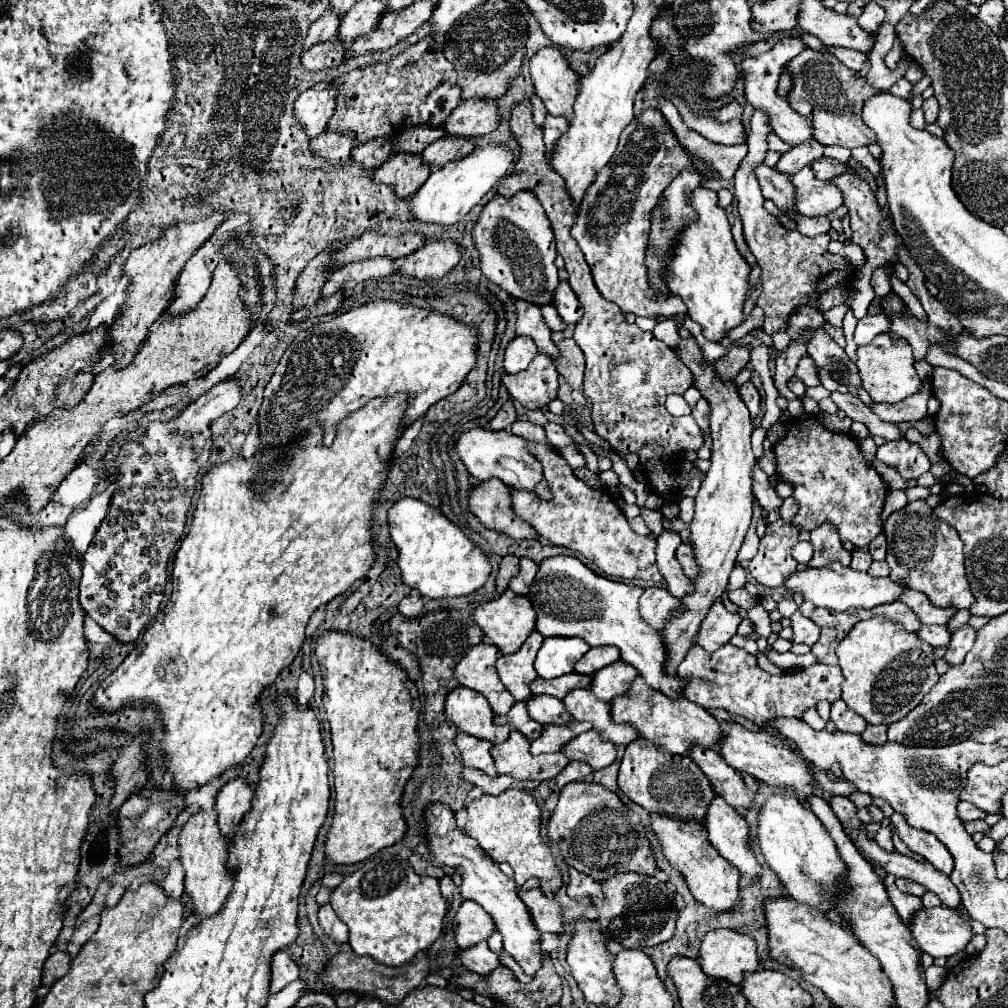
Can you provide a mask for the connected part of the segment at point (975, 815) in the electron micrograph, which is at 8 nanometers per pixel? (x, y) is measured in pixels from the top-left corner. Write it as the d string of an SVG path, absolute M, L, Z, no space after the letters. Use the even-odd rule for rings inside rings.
M959 802L959 804L957 804L957 816L959 816L961 820L983 820L983 818L985 818L985 814L979 812L979 808L975 808L975 806L969 804L969 802Z

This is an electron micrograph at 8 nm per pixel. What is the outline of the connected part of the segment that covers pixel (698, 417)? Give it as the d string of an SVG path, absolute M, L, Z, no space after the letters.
M701 398L699 402L697 402L697 406L693 408L693 418L695 418L695 422L699 424L699 428L703 430L703 432L709 432L709 416L711 416L711 406L707 404L707 400L705 398Z

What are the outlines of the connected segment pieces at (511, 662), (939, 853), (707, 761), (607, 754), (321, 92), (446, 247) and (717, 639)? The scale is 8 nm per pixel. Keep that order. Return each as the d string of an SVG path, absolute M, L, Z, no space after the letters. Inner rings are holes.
M533 630L517 652L503 654L497 660L499 680L515 696L515 700L527 700L527 696L531 696L527 684L537 678L533 660L541 642L543 642L543 636L537 630Z
M893 812L893 816L891 816L891 824L897 828L899 838L909 846L909 850L925 856L941 874L945 874L945 876L951 874L953 858L949 854L949 850L931 832L911 828L905 822L905 818L899 816L897 812Z
M695 744L691 746L689 756L709 778L713 792L719 794L729 806L747 808L751 804L751 798L757 790L757 780L753 776L747 776L727 766L719 752L713 748L703 748Z
M593 730L579 734L575 740L567 742L561 750L569 760L579 760L591 766L591 770L601 770L613 764L615 760L615 744L601 740Z
M327 82L315 84L297 96L293 108L295 118L299 120L309 140L319 136L327 128L327 120L335 110L333 100L335 100L335 88L331 88L331 84Z
M431 240L413 254L405 258L405 262L397 268L399 274L411 276L417 280L439 280L443 278L457 262L461 260L459 246L451 240Z
M717 600L707 618L701 622L701 632L697 636L697 644L703 646L707 652L715 652L723 644L731 640L731 636L737 632L737 626L741 622L739 614L729 612L721 600Z

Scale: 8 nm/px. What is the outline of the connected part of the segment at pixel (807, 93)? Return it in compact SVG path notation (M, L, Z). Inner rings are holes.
M803 48L803 52L789 60L785 68L793 82L787 100L795 112L811 120L815 140L827 146L839 144L845 148L857 148L875 142L875 134L861 120L861 108L863 100L867 100L871 92L879 90L869 86L865 78L855 78L855 72L839 62L831 52L817 52L811 48Z

